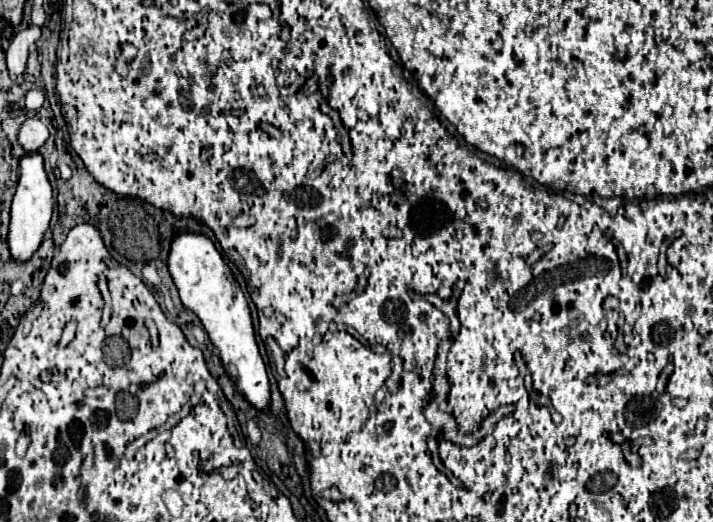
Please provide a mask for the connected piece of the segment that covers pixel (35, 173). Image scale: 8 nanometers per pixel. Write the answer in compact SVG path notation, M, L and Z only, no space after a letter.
M27 154L19 162L19 182L11 204L11 224L7 234L7 246L15 262L19 264L27 262L37 252L37 248L43 242L45 230L49 228L51 214L53 214L53 192L43 170L43 158L41 154Z

